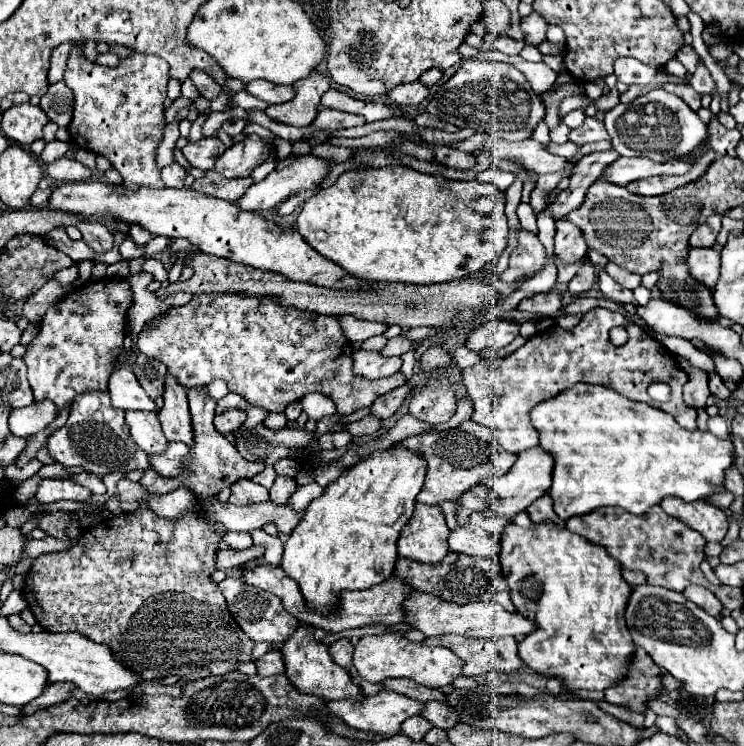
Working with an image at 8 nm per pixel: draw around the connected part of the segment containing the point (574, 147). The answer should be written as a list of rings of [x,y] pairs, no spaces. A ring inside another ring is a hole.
[[[568,140],[566,144],[558,144],[558,146],[550,142],[546,148],[548,148],[550,152],[554,152],[554,154],[562,156],[562,158],[574,158],[574,156],[580,154],[580,148],[582,148],[582,146],[580,146],[580,144],[574,144],[574,142]]]

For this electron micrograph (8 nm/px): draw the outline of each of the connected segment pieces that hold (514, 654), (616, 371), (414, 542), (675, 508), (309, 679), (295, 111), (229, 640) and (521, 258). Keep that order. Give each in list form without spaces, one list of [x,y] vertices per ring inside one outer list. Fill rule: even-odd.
[[[438,636],[440,640],[424,640],[424,644],[446,646],[464,660],[462,676],[478,676],[490,670],[512,672],[520,666],[518,644],[514,638],[472,640],[464,636]],[[472,662],[472,664],[468,664]]]
[[[604,308],[590,310],[574,328],[550,326],[548,330],[534,334],[524,346],[506,358],[486,358],[476,366],[462,370],[462,382],[474,402],[472,420],[488,426],[500,446],[514,454],[538,446],[538,434],[528,420],[530,408],[538,400],[552,398],[576,382],[608,386],[630,400],[640,400],[672,414],[682,428],[696,430],[696,410],[686,406],[682,400],[686,380],[688,374],[662,344],[648,336],[638,324],[626,322],[622,314]],[[620,324],[626,324],[630,338],[624,346],[616,348],[608,342],[608,332]],[[652,382],[666,382],[672,388],[670,402],[660,404],[648,396],[646,388]]]
[[[416,504],[414,516],[398,540],[398,554],[410,560],[438,564],[448,554],[448,526],[438,506]]]
[[[666,496],[666,500],[660,502],[662,510],[666,510],[670,516],[686,522],[690,528],[698,530],[708,542],[720,542],[728,532],[728,520],[726,514],[710,504],[708,500],[696,500],[696,502],[682,502],[674,496]]]
[[[298,626],[294,630],[294,636],[290,636],[290,640],[286,640],[286,644],[282,646],[282,654],[284,654],[284,664],[286,664],[286,676],[290,678],[290,682],[304,694],[314,694],[320,696],[322,700],[342,700],[342,698],[360,698],[362,692],[360,688],[352,682],[350,674],[346,672],[346,668],[334,664],[334,660],[330,660],[330,646],[324,642],[318,642],[314,638],[314,628],[312,626]]]
[[[314,70],[310,76],[294,82],[292,88],[296,92],[294,100],[268,106],[266,114],[272,120],[278,120],[290,126],[308,126],[316,118],[320,110],[320,98],[330,88],[330,82],[320,70]]]
[[[140,504],[140,510],[136,510],[134,514],[114,516],[112,520],[106,518],[106,520],[102,520],[102,522],[90,526],[90,528],[80,528],[78,538],[72,540],[72,546],[68,550],[38,556],[34,560],[28,576],[26,576],[26,584],[22,588],[22,594],[24,594],[30,610],[34,612],[34,616],[36,616],[36,620],[43,630],[52,633],[82,632],[92,642],[102,642],[102,644],[110,646],[112,656],[144,680],[156,680],[158,682],[166,676],[178,676],[178,678],[184,678],[184,680],[198,680],[198,678],[206,678],[206,676],[212,676],[212,674],[226,674],[226,672],[236,670],[238,664],[252,662],[254,640],[250,640],[238,628],[238,624],[234,624],[234,618],[230,616],[230,612],[226,608],[226,598],[218,590],[218,584],[212,580],[212,572],[216,570],[216,550],[218,550],[218,542],[220,542],[224,530],[226,528],[222,524],[218,524],[218,532],[216,532],[212,524],[208,524],[204,518],[198,518],[198,516],[184,516],[184,518],[178,518],[178,520],[166,520],[166,518],[154,516],[154,512],[148,506]]]
[[[518,228],[518,246],[510,254],[510,268],[502,274],[502,280],[512,284],[520,276],[536,276],[548,262],[546,250],[540,240],[522,228]]]

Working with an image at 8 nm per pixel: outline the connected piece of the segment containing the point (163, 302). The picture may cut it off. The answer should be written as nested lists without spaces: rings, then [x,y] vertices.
[[[140,272],[134,276],[128,276],[132,294],[134,294],[134,302],[128,312],[128,330],[132,336],[138,336],[148,320],[156,318],[158,314],[162,314],[174,306],[182,306],[192,298],[192,294],[188,294],[188,292],[156,296],[156,292],[148,290],[148,284],[152,280],[154,280],[154,276],[150,272]]]

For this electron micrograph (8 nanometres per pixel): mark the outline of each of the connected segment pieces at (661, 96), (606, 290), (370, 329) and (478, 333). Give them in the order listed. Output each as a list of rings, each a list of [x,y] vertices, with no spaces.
[[[662,88],[638,96],[630,104],[618,104],[604,110],[604,124],[612,138],[612,146],[620,156],[668,160],[690,154],[706,138],[706,124],[698,118],[698,114],[692,108],[686,108],[678,96]]]
[[[604,268],[598,272],[598,286],[600,286],[604,298],[608,298],[608,300],[614,300],[618,304],[636,304],[632,290],[620,286],[612,276],[608,276],[608,272]]]
[[[350,315],[340,316],[340,326],[344,330],[346,338],[352,342],[364,342],[376,334],[384,334],[388,328],[384,324],[360,320]]]
[[[488,320],[484,324],[480,324],[478,328],[470,330],[466,346],[474,352],[492,348],[492,350],[500,350],[504,346],[508,346],[516,336],[520,336],[520,326],[508,320]]]

